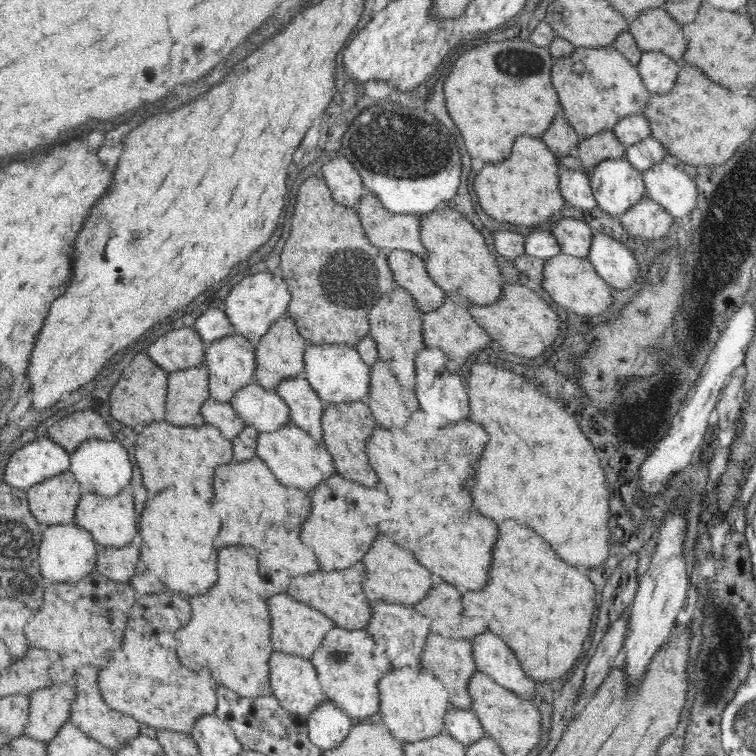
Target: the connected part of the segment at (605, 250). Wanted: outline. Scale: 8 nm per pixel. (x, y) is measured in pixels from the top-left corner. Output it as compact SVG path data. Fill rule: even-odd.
M594 232L590 252L586 258L602 280L618 290L630 288L640 278L640 264L632 254L631 246Z

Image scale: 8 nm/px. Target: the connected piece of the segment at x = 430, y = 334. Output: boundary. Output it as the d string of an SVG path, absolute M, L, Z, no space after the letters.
M443 292L444 301L438 309L432 312L424 312L422 319L422 340L426 347L438 348L446 353L446 367L452 374L458 374L461 365L476 350L482 350L489 346L490 335L473 319L468 311L471 302L462 294L455 292Z

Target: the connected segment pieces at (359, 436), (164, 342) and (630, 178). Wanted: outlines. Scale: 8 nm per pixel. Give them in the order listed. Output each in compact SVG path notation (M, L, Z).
M366 401L326 405L326 410L322 414L323 442L330 451L337 475L344 479L355 480L368 488L378 486L378 476L366 456L366 441L370 439L377 426Z
M177 324L175 328L173 326L172 331L164 333L154 343L148 345L144 352L150 355L150 358L156 365L167 373L171 373L176 370L203 366L206 346L207 344L202 342L200 335L198 335L193 326L181 326Z
M628 159L602 160L588 172L590 188L597 207L614 217L647 198L642 171L635 169Z

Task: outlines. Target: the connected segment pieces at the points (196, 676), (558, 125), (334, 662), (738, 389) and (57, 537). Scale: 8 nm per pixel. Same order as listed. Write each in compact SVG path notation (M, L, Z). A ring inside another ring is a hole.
M158 582L152 592L140 594L130 610L130 618L122 632L122 644L110 650L110 662L98 671L102 698L115 711L127 714L157 730L174 730L191 734L194 722L200 716L216 710L214 678L207 671L192 674L177 657L176 635L190 622L190 596L175 590L166 592ZM130 656L130 658L128 658Z
M562 114L554 116L554 120L550 122L550 126L546 128L541 138L548 148L559 157L575 154L580 140L579 134Z
M335 627L324 634L322 644L313 652L310 662L314 665L322 691L351 719L366 721L376 715L379 706L378 683L388 673L388 658L376 648L372 635L365 629L344 629ZM387 670L387 672L380 672Z
M731 375L727 386L720 391L715 409L720 416L718 426L723 430L737 426L738 418L742 416L743 381L742 377Z
M76 524L48 526L38 546L36 566L46 583L76 583L96 570L100 549L91 533Z

